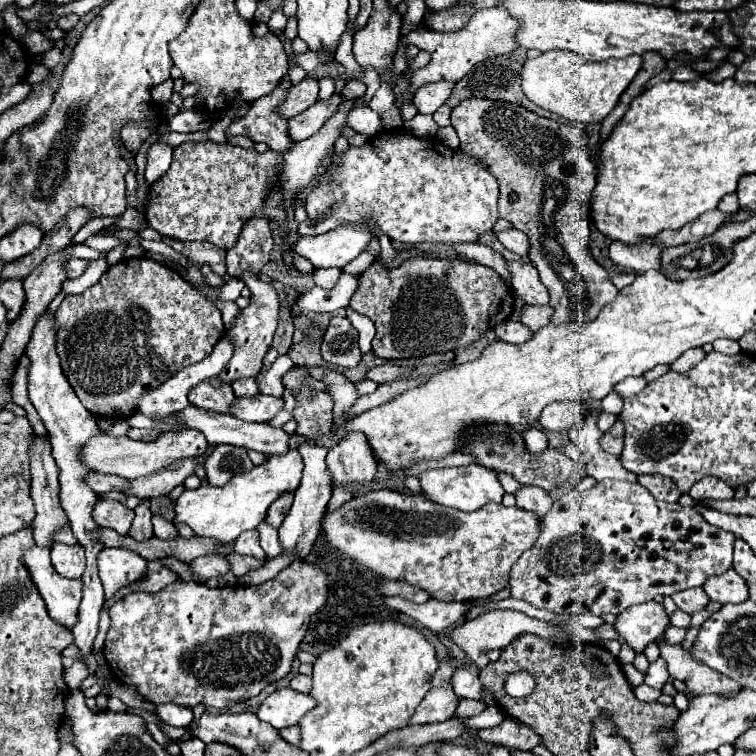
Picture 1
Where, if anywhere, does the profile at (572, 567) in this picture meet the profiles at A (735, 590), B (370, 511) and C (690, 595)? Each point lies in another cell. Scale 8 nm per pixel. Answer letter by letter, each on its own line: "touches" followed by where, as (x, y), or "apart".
A: touches (716, 574)
B: touches (523, 554)
C: touches (686, 588)

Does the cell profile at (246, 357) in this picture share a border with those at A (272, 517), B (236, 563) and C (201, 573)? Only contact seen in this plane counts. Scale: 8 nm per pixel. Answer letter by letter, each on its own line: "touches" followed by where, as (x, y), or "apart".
A: apart
B: apart
C: apart

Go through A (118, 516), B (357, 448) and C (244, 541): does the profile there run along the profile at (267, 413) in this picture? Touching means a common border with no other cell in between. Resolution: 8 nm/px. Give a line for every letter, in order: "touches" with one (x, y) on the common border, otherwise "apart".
A: apart
B: apart
C: apart

